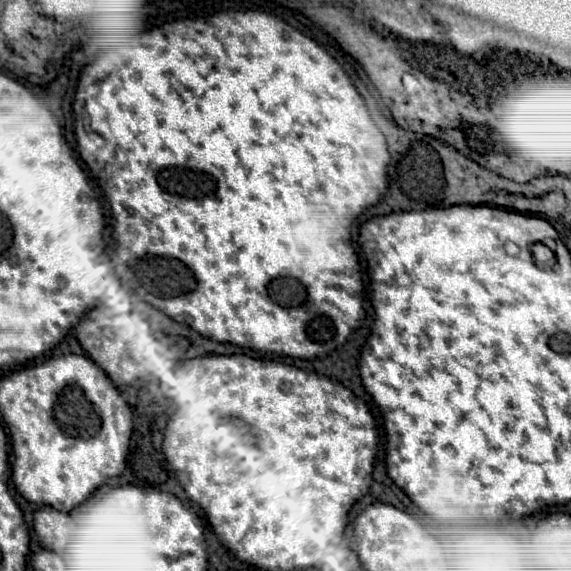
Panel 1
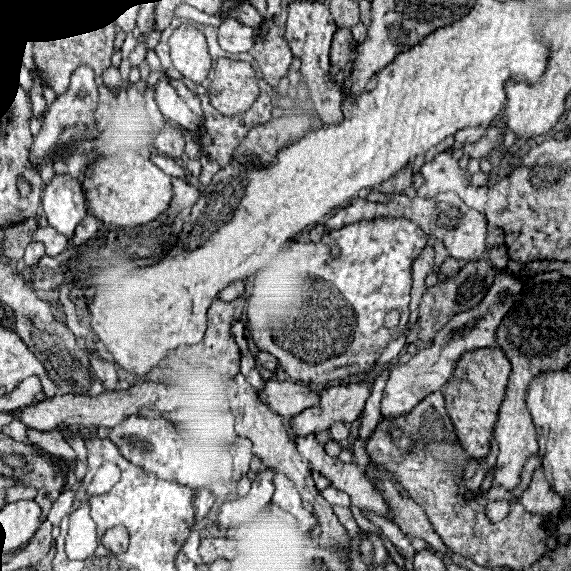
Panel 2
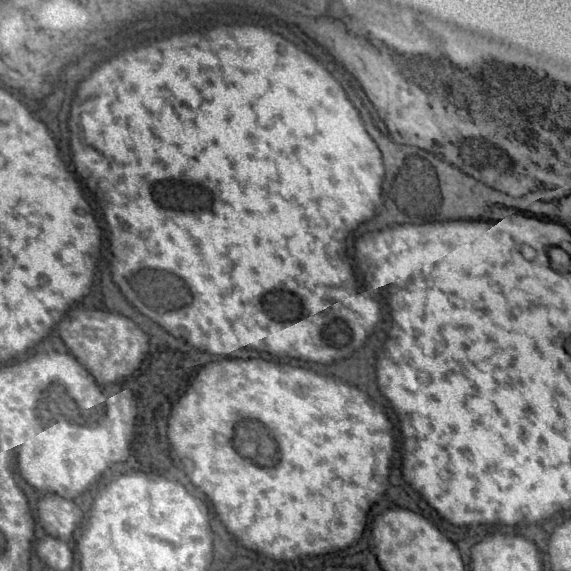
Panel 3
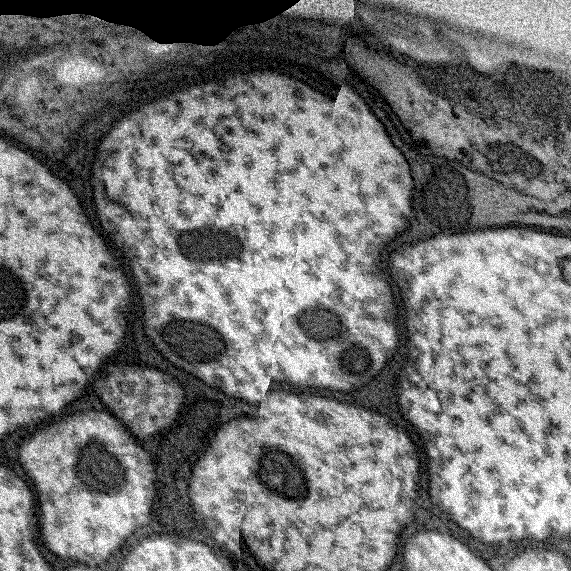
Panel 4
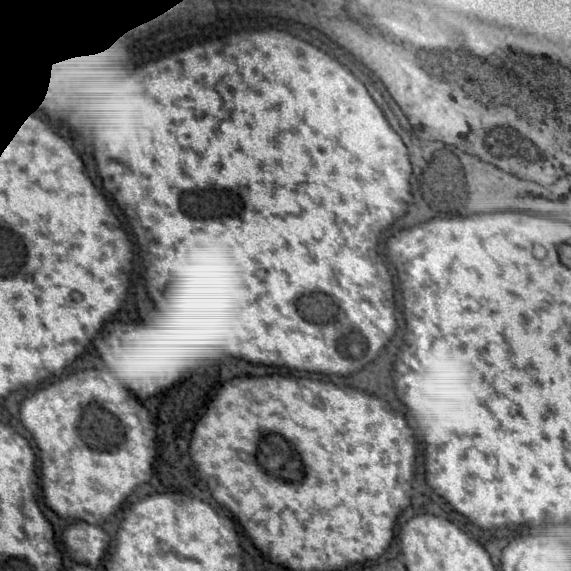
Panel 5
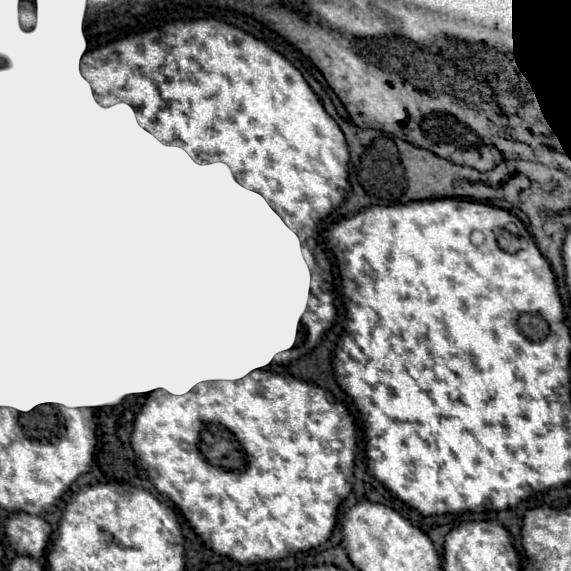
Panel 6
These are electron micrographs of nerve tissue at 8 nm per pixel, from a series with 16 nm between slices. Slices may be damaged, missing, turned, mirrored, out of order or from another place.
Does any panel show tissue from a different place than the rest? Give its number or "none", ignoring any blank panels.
2

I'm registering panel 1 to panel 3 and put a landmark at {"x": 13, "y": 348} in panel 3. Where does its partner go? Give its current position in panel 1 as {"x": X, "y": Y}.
{"x": 30, "y": 351}

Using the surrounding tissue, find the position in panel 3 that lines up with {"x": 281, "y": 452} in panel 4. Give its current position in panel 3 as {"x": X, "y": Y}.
{"x": 257, "y": 422}

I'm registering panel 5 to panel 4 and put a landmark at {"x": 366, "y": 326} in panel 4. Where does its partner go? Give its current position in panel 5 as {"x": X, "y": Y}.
{"x": 363, "y": 309}

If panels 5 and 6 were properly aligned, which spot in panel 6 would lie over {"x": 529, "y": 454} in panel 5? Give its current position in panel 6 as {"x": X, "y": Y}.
{"x": 470, "y": 440}

